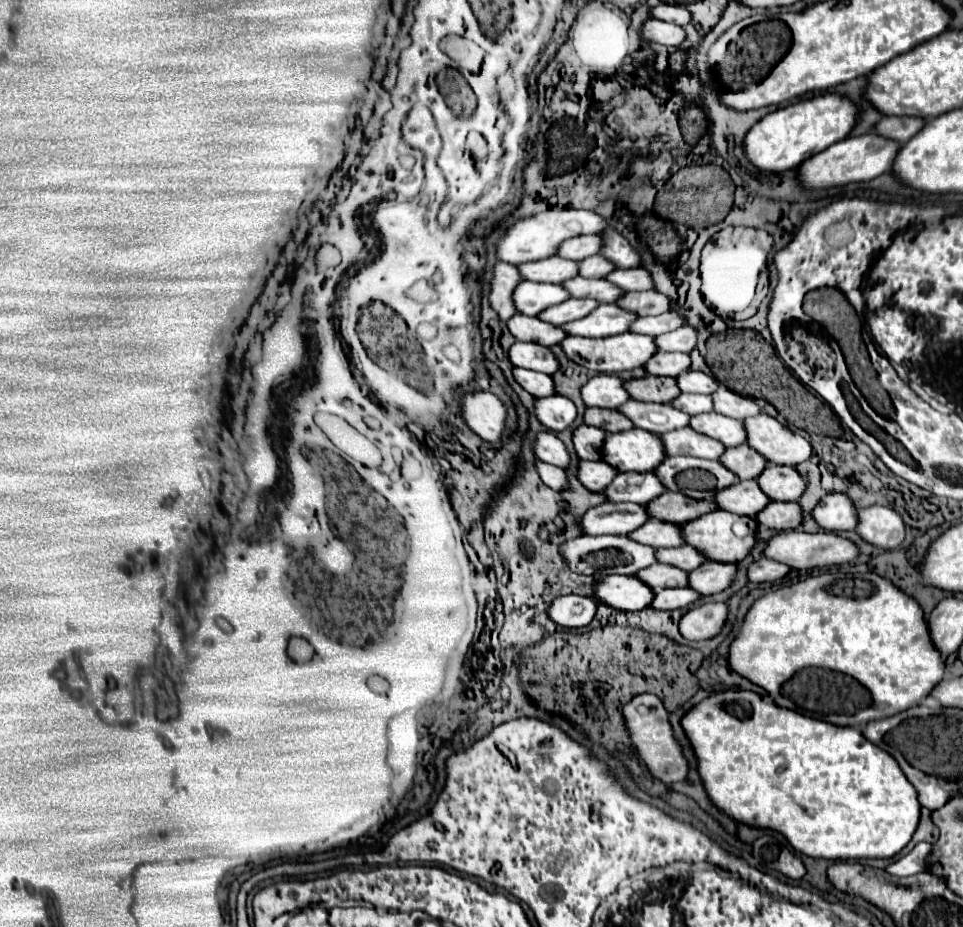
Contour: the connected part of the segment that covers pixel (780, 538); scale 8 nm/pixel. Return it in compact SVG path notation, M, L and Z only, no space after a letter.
M784 531L770 539L768 547L764 549L764 555L776 561L782 561L794 569L812 569L812 567L824 567L824 565L842 565L848 561L854 561L860 553L860 547L852 543L850 539L844 539L832 531L820 531L820 533L802 533L802 531Z

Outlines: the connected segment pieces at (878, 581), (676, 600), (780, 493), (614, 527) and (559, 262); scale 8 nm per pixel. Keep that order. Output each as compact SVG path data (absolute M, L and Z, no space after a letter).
M836 571L836 573L822 573L820 577L818 575L816 577L808 577L806 581L800 581L800 583L788 585L788 587L780 587L780 589L760 597L750 607L738 637L730 645L728 661L730 661L730 669L734 669L742 677L750 679L752 683L760 685L770 695L774 695L776 703L780 707L794 709L794 711L798 711L798 713L802 713L806 717L828 721L832 725L848 725L848 727L862 727L862 729L870 721L886 719L886 717L892 717L896 713L902 713L906 709L912 709L912 707L920 705L920 701L926 699L932 693L932 689L944 679L944 673L946 673L946 661L944 661L942 653L938 651L938 647L934 645L934 641L930 639L930 627L926 625L924 611L922 611L920 603L914 597L910 597L900 587L896 587L892 581L888 581L888 579L884 579L884 577L876 575L876 573L864 573L860 577L850 577L850 575L844 575L840 571Z
M692 587L686 589L658 589L656 597L654 597L654 609L682 609L688 607L692 603L696 603L702 595L698 591L694 591Z
M768 465L758 477L762 491L770 495L772 501L798 501L806 491L804 477L788 465Z
M602 503L582 517L586 535L628 535L650 521L646 505L638 503Z
M548 257L546 261L532 261L520 265L520 273L524 279L540 281L540 283L564 283L568 279L578 277L578 261L570 261L564 257Z

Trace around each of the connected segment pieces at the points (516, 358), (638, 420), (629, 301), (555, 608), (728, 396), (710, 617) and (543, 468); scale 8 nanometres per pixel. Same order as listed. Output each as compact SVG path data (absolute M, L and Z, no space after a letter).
M518 341L518 343L512 345L508 355L510 355L510 361L516 367L540 371L540 373L546 373L546 375L554 375L560 369L560 361L544 345L534 345L534 343Z
M626 401L626 405L620 405L622 413L634 421L634 427L646 429L650 433L666 433L670 429L686 427L690 423L690 415L664 403L646 403L646 401Z
M658 291L626 293L626 297L622 297L622 301L618 301L618 305L634 311L638 315L662 315L672 309L672 301Z
M564 595L564 597L558 597L552 601L548 615L558 625L584 627L584 625L592 623L596 611L598 611L598 605L590 597Z
M720 385L716 393L712 393L712 399L714 399L716 413L722 413L722 415L728 415L734 419L746 419L750 415L756 415L756 413L736 413L736 411L760 411L760 407L756 405L754 399L738 395L738 393L726 389L724 385Z
M704 603L692 607L680 621L680 633L688 641L706 641L716 637L728 619L726 603Z
M536 461L536 467L538 467L538 475L540 479L554 491L566 491L570 489L570 483L568 483L568 475L564 469L558 469L550 463L544 463L544 461Z

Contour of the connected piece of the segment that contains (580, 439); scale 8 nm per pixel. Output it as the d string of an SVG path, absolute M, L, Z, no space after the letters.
M580 425L574 431L574 447L580 459L590 459L590 461L602 461L602 447L606 439L606 431L590 425Z

